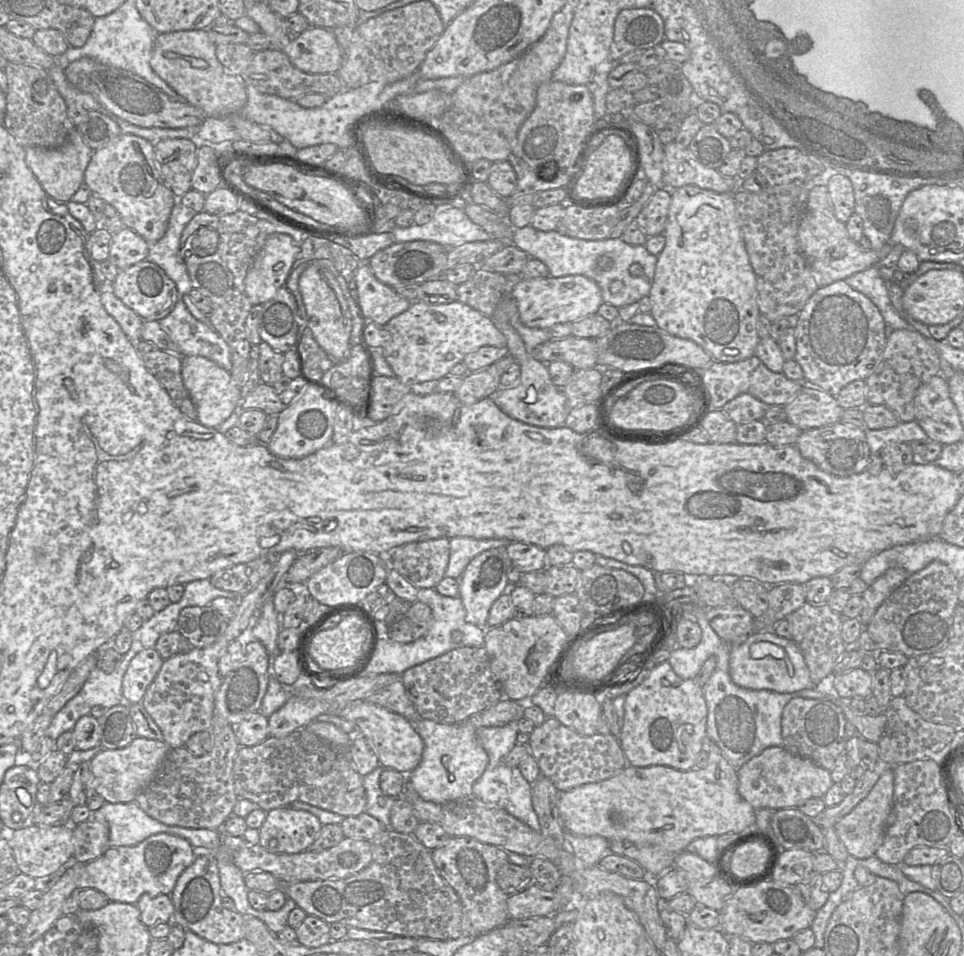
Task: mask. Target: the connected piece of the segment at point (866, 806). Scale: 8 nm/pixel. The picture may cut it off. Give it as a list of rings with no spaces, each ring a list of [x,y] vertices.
[[[888,769],[880,776],[869,794],[835,824],[835,832],[851,856],[858,859],[872,857],[883,843],[893,807],[893,790],[894,772],[893,769]]]

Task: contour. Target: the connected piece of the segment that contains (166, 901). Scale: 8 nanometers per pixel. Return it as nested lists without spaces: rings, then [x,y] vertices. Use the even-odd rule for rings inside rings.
[[[145,893],[139,898],[136,906],[140,912],[141,922],[147,928],[172,921],[174,905],[170,895],[150,896]]]

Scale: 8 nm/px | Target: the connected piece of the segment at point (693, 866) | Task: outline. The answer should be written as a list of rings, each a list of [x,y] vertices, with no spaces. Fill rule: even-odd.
[[[683,851],[676,856],[673,866],[686,873],[687,891],[696,902],[709,908],[721,910],[725,900],[735,890],[720,879],[713,863],[699,855]]]

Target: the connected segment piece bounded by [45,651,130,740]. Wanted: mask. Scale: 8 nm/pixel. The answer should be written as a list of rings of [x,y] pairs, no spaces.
[[[128,651],[122,656],[121,661],[111,673],[106,673],[99,667],[93,669],[82,689],[53,716],[45,735],[56,740],[62,733],[72,731],[76,722],[82,716],[89,715],[91,708],[96,705],[101,705],[105,709],[117,705],[128,707],[130,703],[122,694],[122,680],[129,665],[129,663],[123,663],[127,653]]]

